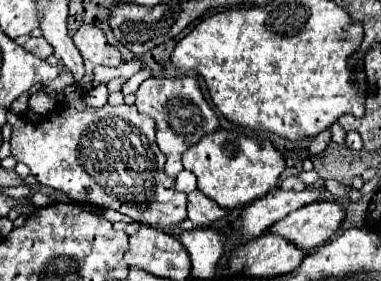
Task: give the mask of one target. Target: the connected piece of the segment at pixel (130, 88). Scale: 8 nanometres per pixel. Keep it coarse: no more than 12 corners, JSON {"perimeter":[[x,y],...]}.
{"perimeter":[[148,69],[136,73],[123,85],[124,96],[136,93],[152,76]]}

